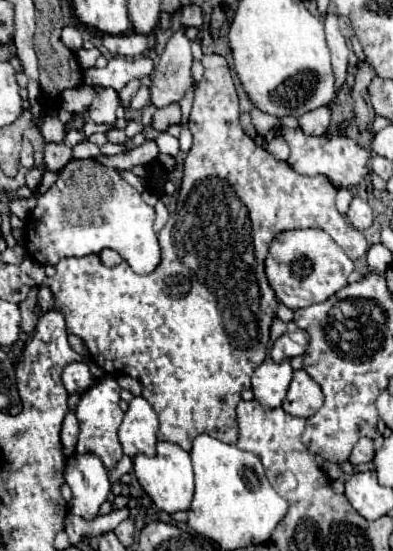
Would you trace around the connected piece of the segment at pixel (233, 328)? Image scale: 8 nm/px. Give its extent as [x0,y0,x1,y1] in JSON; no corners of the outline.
[20,54,368,450]

